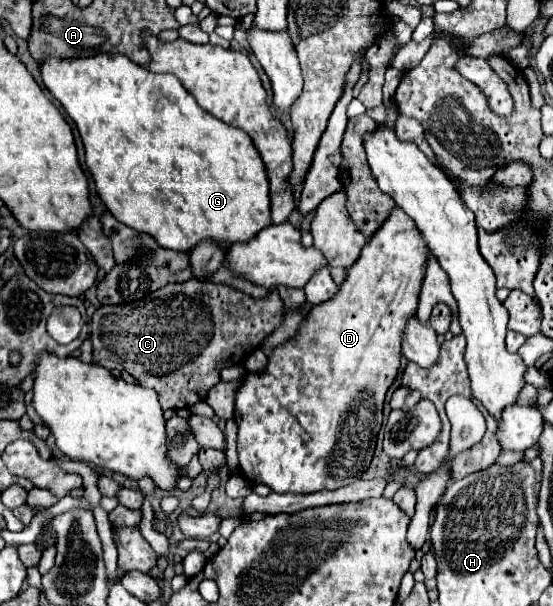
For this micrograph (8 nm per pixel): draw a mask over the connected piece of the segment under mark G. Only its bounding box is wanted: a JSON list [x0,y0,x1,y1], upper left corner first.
[40,54,270,252]

